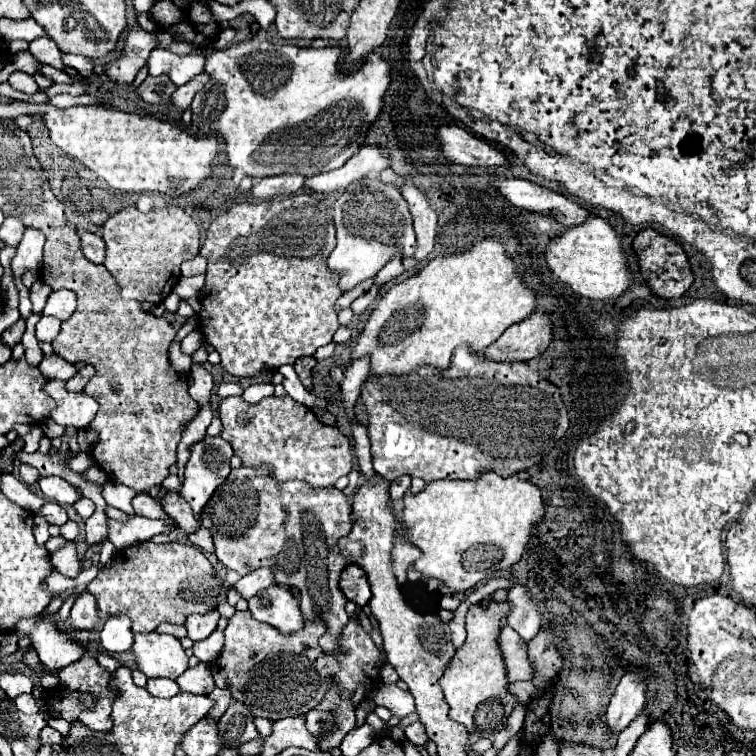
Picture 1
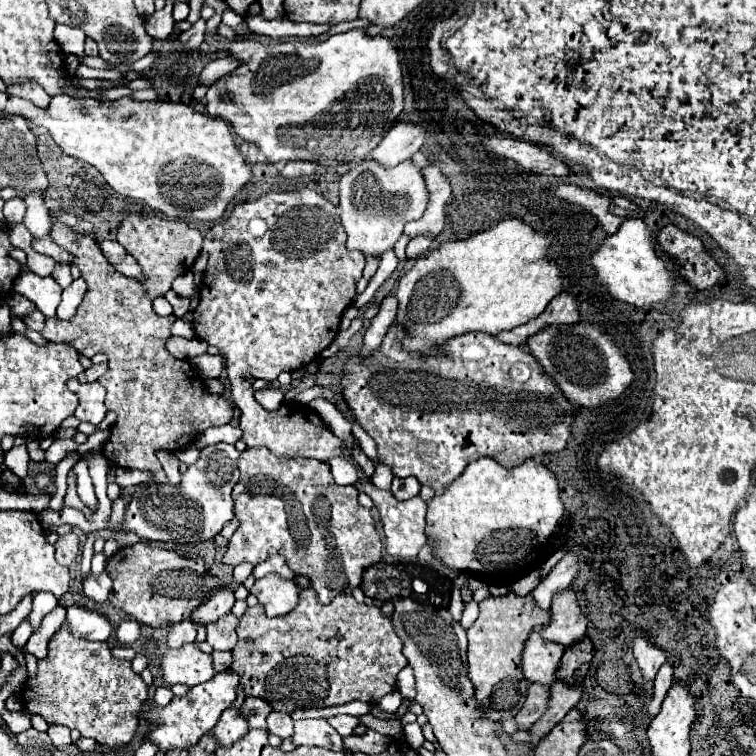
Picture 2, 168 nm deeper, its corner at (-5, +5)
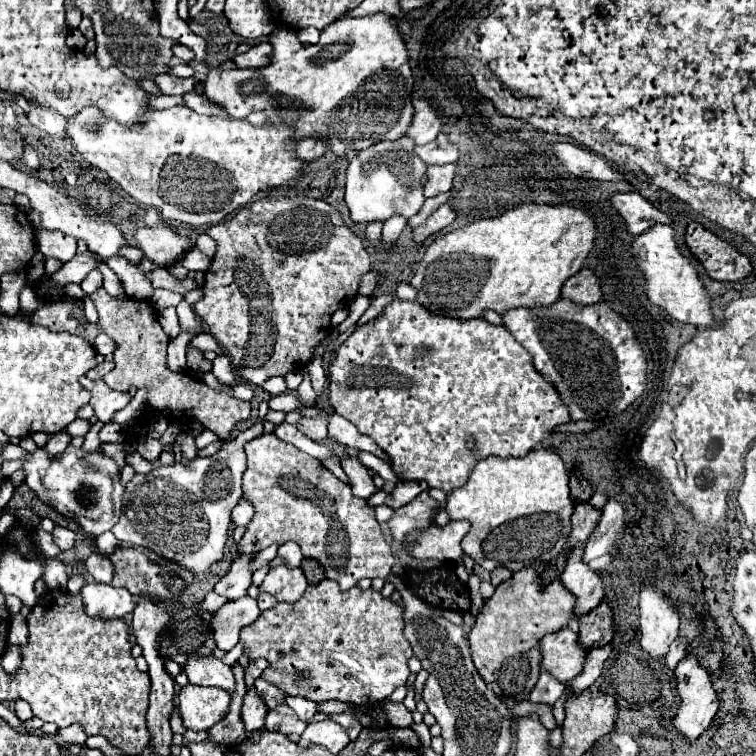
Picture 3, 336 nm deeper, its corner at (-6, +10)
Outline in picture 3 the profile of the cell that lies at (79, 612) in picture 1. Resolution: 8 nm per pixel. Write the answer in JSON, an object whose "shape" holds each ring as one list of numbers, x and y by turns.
{"shape":[[92,554,88,560,86,560,86,570,88,574,94,578,94,582,102,582,102,584,110,584,112,582,112,562,106,558,106,556,98,556,98,554]]}

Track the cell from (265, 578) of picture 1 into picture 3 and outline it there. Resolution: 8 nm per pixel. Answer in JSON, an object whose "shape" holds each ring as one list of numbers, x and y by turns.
{"shape":[[284,542,278,550,278,556,288,564,288,566,300,566,302,562,302,552,300,546,296,546,296,542]]}

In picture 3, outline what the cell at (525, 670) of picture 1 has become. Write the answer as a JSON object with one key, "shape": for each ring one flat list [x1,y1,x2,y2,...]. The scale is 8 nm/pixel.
{"shape":[[564,628,556,634,548,634,540,642,542,646,542,670,550,672,556,680,568,684,584,670,588,648,578,642,578,634]]}

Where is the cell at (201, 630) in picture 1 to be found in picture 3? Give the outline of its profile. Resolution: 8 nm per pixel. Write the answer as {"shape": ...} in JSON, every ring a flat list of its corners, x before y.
{"shape":[[236,552,230,572,224,578,220,578,220,582,214,586,214,590,218,594,226,596,228,600,238,600,238,598,246,596,248,588,252,586,252,574,254,574,254,570,250,568,252,560,254,560,254,554]]}

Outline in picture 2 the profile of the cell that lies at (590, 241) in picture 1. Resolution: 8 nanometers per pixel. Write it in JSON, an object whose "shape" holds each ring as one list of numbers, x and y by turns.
{"shape":[[637,217,625,219,617,233,605,237,591,253,589,265,595,271,595,279,607,289,607,293,619,301,643,307,657,301,667,301,673,293,671,271,655,251,655,237,647,231,645,223]]}

